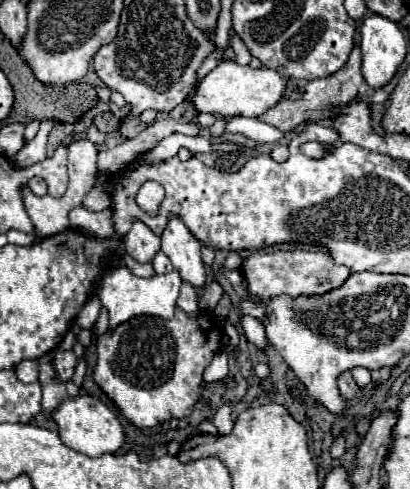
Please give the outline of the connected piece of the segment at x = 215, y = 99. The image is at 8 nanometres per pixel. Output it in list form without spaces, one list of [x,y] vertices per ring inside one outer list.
[[[223,60],[213,68],[195,88],[195,92],[187,98],[189,104],[197,112],[207,112],[217,118],[233,118],[233,116],[253,116],[267,112],[271,106],[275,106],[283,92],[287,90],[287,82],[269,68],[251,68],[251,66],[239,66],[233,60]]]

